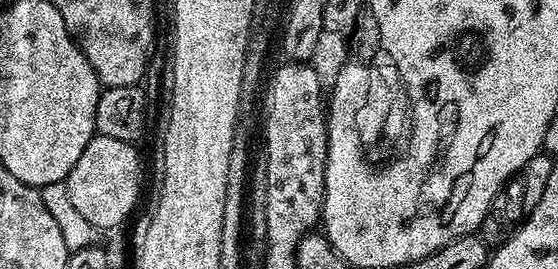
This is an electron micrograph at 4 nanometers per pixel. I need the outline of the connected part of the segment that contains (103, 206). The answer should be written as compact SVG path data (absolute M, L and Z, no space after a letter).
M94 135L93 140L87 142L87 150L79 154L79 162L75 162L69 179L64 181L72 205L97 229L117 228L129 215L128 220L134 215L133 207L141 196L141 156L137 153L137 147L136 143L119 142L119 138Z

